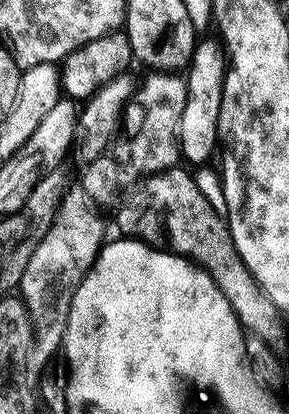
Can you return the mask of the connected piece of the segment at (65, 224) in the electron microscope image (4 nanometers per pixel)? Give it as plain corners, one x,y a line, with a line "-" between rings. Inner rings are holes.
76,183
65,189
50,229
34,248
25,273
18,282
19,296
32,313
31,323
36,328
36,351
41,358
50,356
55,349
57,352
63,346
74,291
78,291
82,279
92,270
96,256
106,244
104,221
96,205
99,205
97,198
91,197
83,185

